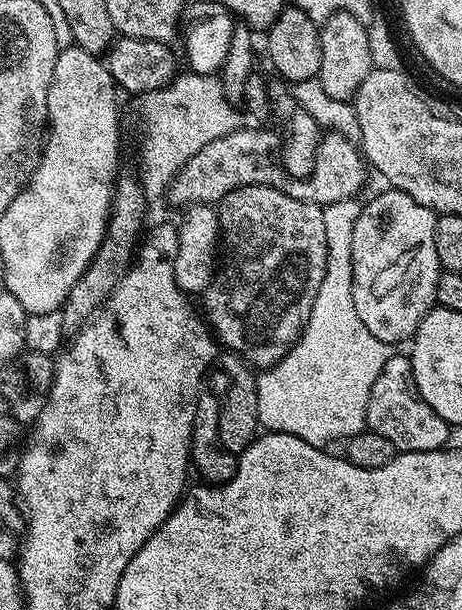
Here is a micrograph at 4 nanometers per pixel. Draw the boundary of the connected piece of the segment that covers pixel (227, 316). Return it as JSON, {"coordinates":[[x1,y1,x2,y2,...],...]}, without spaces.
{"coordinates":[[266,185,239,187,223,195,215,208,221,228,219,245,223,252,219,257,219,268,203,294,203,317,214,338,220,344,222,341,228,352,236,353,249,366,264,371,282,361,301,337,311,315,319,283,323,283,323,275,329,270,323,208,291,199,291,195,283,195,283,191]]}

